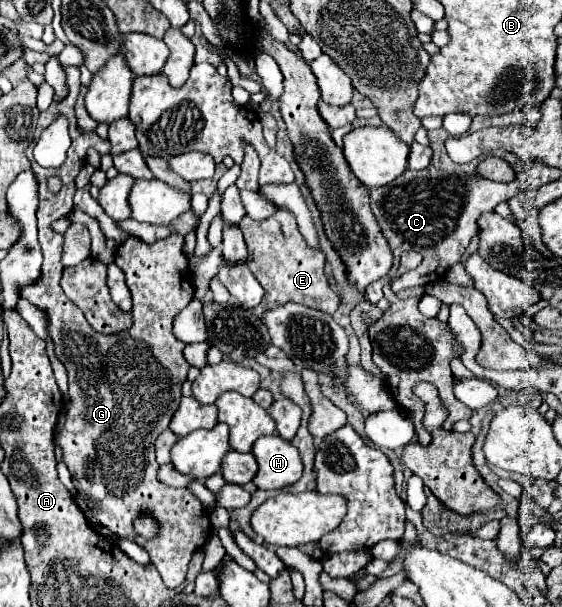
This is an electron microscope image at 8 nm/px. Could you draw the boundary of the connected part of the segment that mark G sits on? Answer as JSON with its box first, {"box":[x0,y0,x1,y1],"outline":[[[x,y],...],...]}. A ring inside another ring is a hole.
{"box":[20,67,210,587],"outline":[[[66,67],[68,73],[68,95],[66,99],[62,99],[60,103],[50,105],[46,111],[42,111],[36,127],[36,134],[34,141],[26,149],[26,157],[32,165],[32,171],[38,179],[38,239],[40,239],[40,247],[44,253],[44,263],[42,263],[42,275],[34,285],[26,285],[20,289],[20,297],[28,299],[32,305],[36,305],[38,309],[42,309],[46,313],[46,329],[48,335],[54,343],[54,353],[56,357],[62,361],[62,365],[68,371],[68,393],[70,393],[70,403],[66,409],[66,425],[58,435],[58,445],[64,451],[64,463],[68,465],[70,473],[72,473],[72,483],[78,491],[78,495],[86,501],[90,501],[90,511],[92,515],[98,519],[98,523],[106,529],[110,529],[114,535],[118,535],[120,539],[128,539],[132,541],[132,527],[134,521],[140,515],[150,513],[156,523],[160,525],[158,535],[154,537],[152,543],[138,543],[140,547],[144,547],[154,563],[154,567],[158,569],[158,573],[162,575],[162,581],[166,583],[166,587],[180,587],[184,583],[186,577],[186,567],[190,557],[194,555],[194,551],[198,547],[202,547],[206,543],[206,539],[210,537],[210,521],[208,515],[202,507],[202,503],[188,491],[188,489],[174,489],[168,487],[164,483],[160,483],[156,479],[156,457],[154,457],[154,441],[156,437],[168,429],[168,423],[174,415],[174,411],[178,409],[178,403],[182,399],[180,387],[186,381],[186,373],[188,373],[188,363],[182,355],[184,345],[174,337],[172,333],[172,321],[174,317],[190,303],[190,299],[194,297],[194,285],[192,285],[192,277],[188,271],[188,259],[182,251],[184,245],[184,237],[182,235],[170,235],[162,241],[156,241],[152,245],[144,243],[138,237],[130,237],[126,239],[118,249],[116,249],[116,265],[124,271],[126,275],[126,285],[132,293],[132,327],[114,335],[102,335],[96,333],[88,321],[84,321],[82,311],[78,311],[78,307],[64,295],[62,287],[60,287],[60,275],[62,275],[62,235],[58,235],[56,231],[52,231],[52,223],[66,217],[72,211],[72,197],[76,193],[76,185],[74,179],[80,171],[80,167],[86,161],[86,149],[88,147],[96,147],[98,151],[110,152],[110,142],[100,139],[96,133],[90,135],[82,135],[76,127],[76,117],[74,117],[74,105],[76,105],[76,97],[80,93],[80,69],[76,67]],[[58,115],[64,115],[68,119],[68,131],[70,131],[70,139],[72,145],[68,149],[68,157],[66,161],[58,167],[58,169],[44,169],[34,161],[33,148],[36,140],[39,139],[42,129],[46,129]],[[50,175],[56,175],[64,181],[64,187],[60,189],[58,195],[52,195],[46,189],[46,179]]]}

